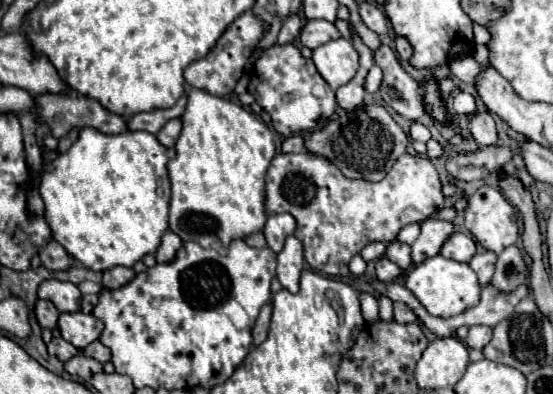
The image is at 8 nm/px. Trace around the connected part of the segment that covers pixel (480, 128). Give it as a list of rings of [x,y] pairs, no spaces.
[[[474,114],[470,118],[470,132],[474,136],[474,140],[478,142],[478,146],[496,146],[498,142],[498,134],[496,134],[496,126],[494,120],[490,118],[490,114]]]

